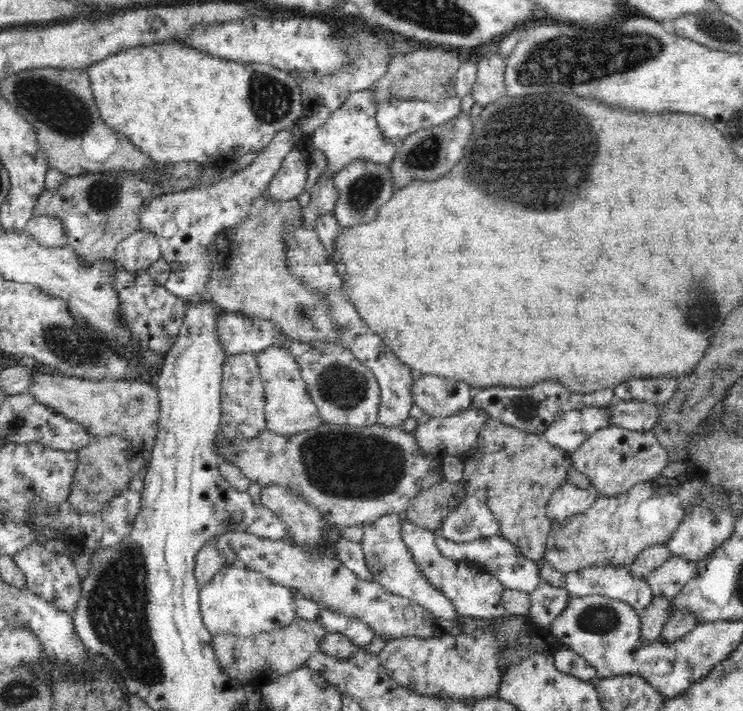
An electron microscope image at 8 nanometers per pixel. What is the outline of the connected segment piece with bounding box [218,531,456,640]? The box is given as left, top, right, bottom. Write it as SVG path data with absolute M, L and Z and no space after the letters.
M232 531L218 537L219 546L227 556L227 564L240 561L252 570L261 570L276 584L297 588L318 602L327 602L336 610L365 620L375 628L377 634L383 635L387 640L402 634L417 634L426 638L444 631L456 631L454 621L438 618L425 606L386 592L377 582L362 581L338 559L310 559L303 546L296 545L289 539L268 540L246 531Z

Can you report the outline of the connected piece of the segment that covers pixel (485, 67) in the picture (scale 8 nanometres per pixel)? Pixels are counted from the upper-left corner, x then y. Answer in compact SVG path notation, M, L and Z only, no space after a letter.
M490 50L480 58L477 68L477 77L471 88L475 101L483 107L488 102L498 100L500 96L507 94L506 90L506 65L507 58L503 52Z

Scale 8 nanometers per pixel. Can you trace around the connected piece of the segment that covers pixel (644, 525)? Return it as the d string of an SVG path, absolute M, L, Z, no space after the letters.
M688 474L678 479L660 476L638 483L625 493L600 496L590 509L551 526L543 560L562 573L594 565L630 567L646 546L671 538L685 514L686 502L698 496L698 486L699 480Z

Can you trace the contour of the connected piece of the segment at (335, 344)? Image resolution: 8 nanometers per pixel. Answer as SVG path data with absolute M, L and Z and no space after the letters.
M312 340L292 341L287 347L300 365L302 377L324 423L367 427L379 422L380 383L374 371L364 366L346 345L336 340Z

